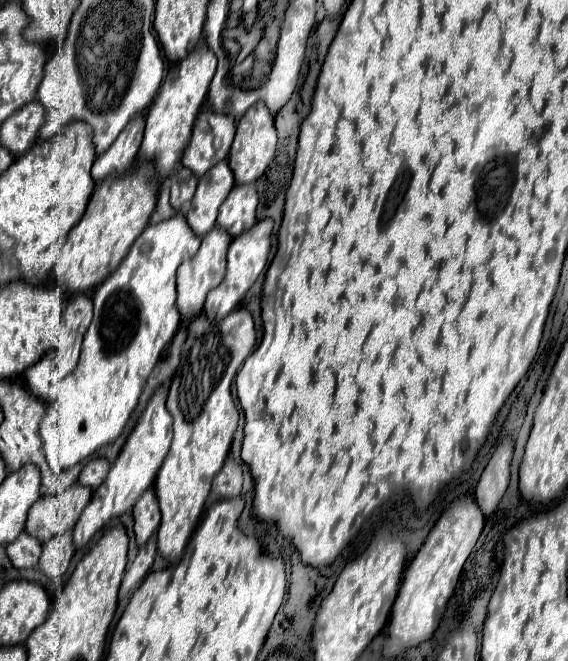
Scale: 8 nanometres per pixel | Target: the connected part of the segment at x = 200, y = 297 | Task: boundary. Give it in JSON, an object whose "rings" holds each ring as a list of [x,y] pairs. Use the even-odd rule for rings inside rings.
{"rings":[[[214,227],[208,235],[202,237],[200,251],[194,257],[184,259],[182,265],[178,267],[178,311],[182,315],[182,321],[190,323],[192,319],[196,319],[196,315],[202,313],[208,291],[218,287],[220,279],[224,279],[226,251],[230,247],[230,241],[232,241],[232,237],[226,235],[226,231],[220,231],[220,227]]]}

